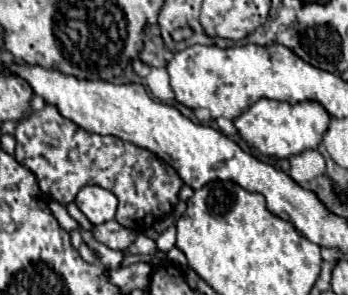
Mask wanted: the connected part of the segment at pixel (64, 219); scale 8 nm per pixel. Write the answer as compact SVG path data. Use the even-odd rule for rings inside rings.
M50 201L50 209L52 209L52 213L54 213L54 217L56 217L56 221L66 229L66 231L74 231L74 229L80 229L80 225L76 223L76 219L72 219L70 215L68 215L68 211L64 209L64 205L60 205L58 201Z

